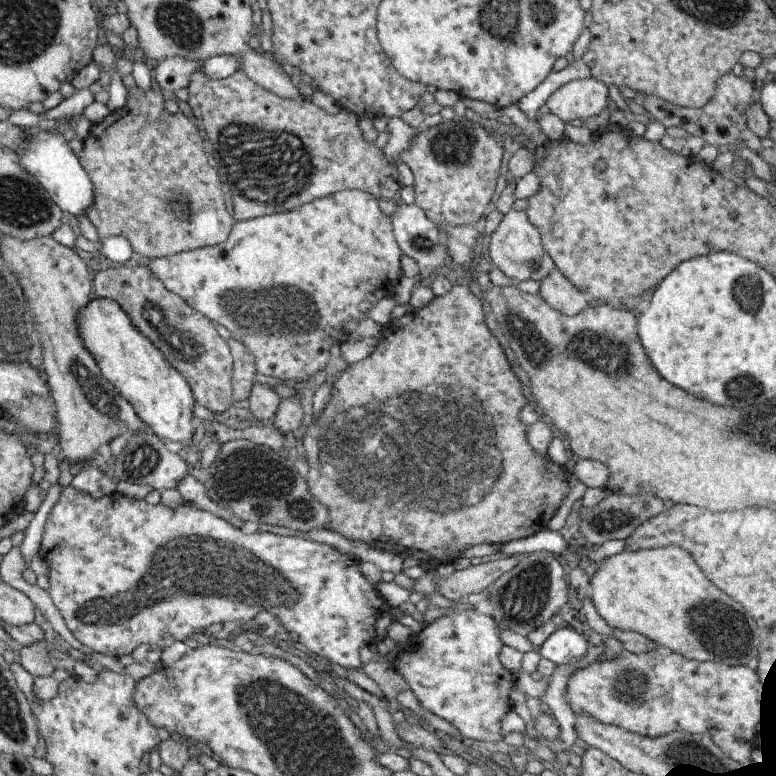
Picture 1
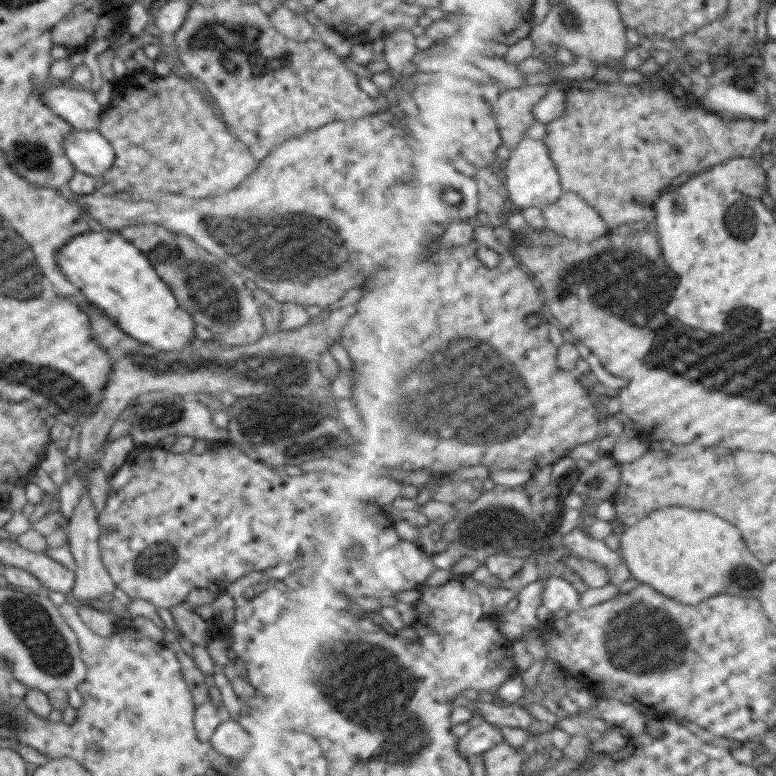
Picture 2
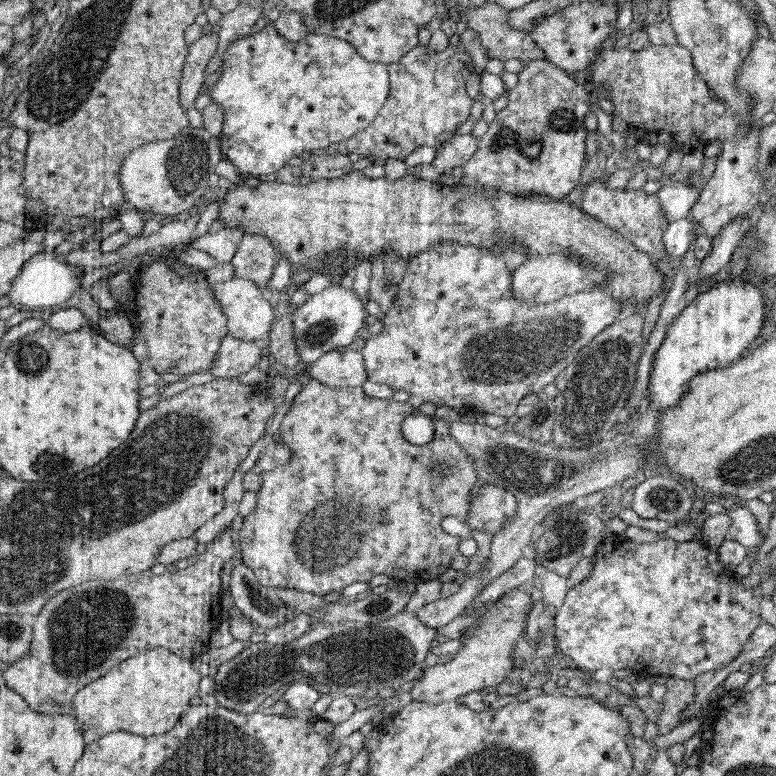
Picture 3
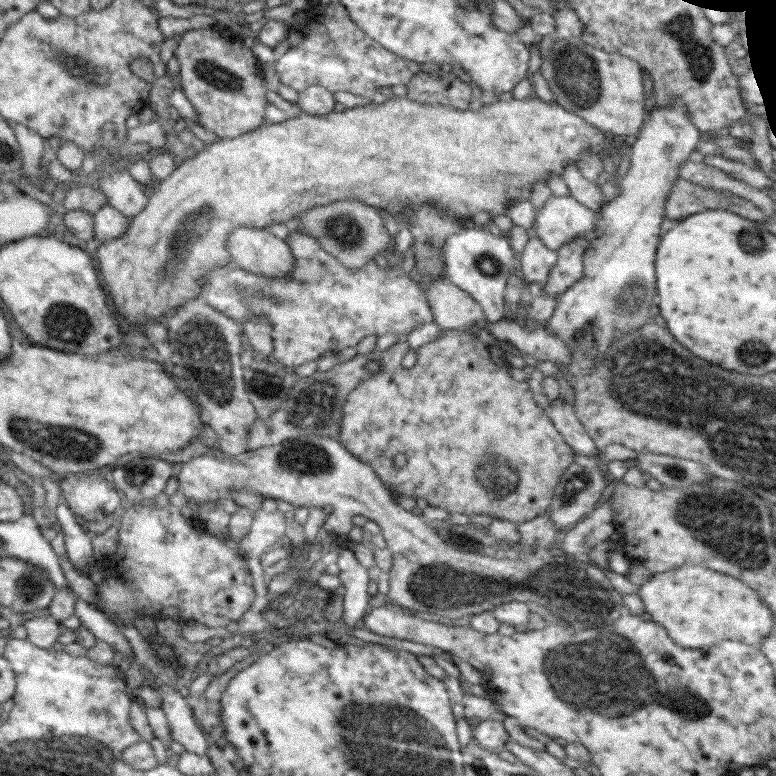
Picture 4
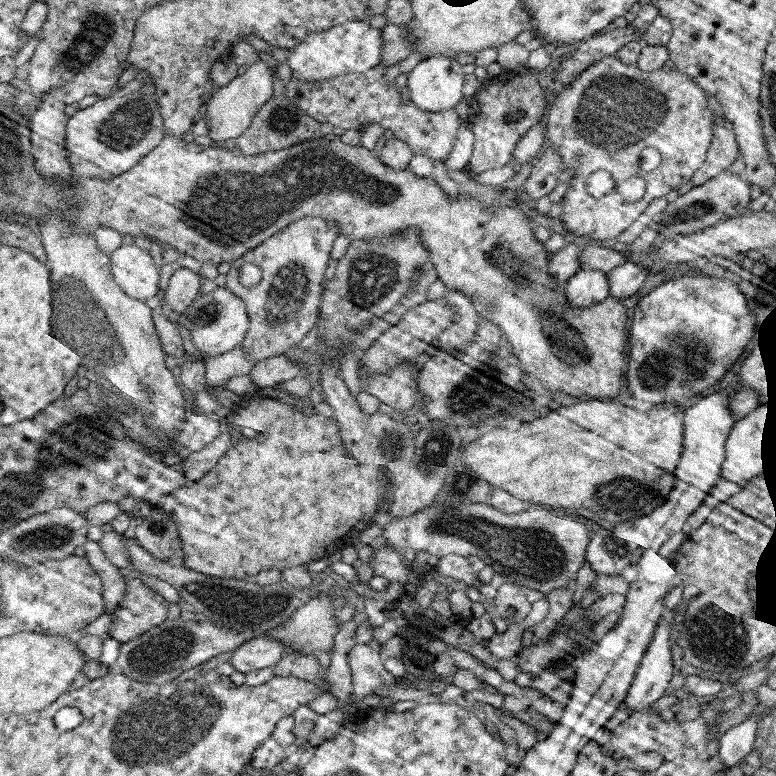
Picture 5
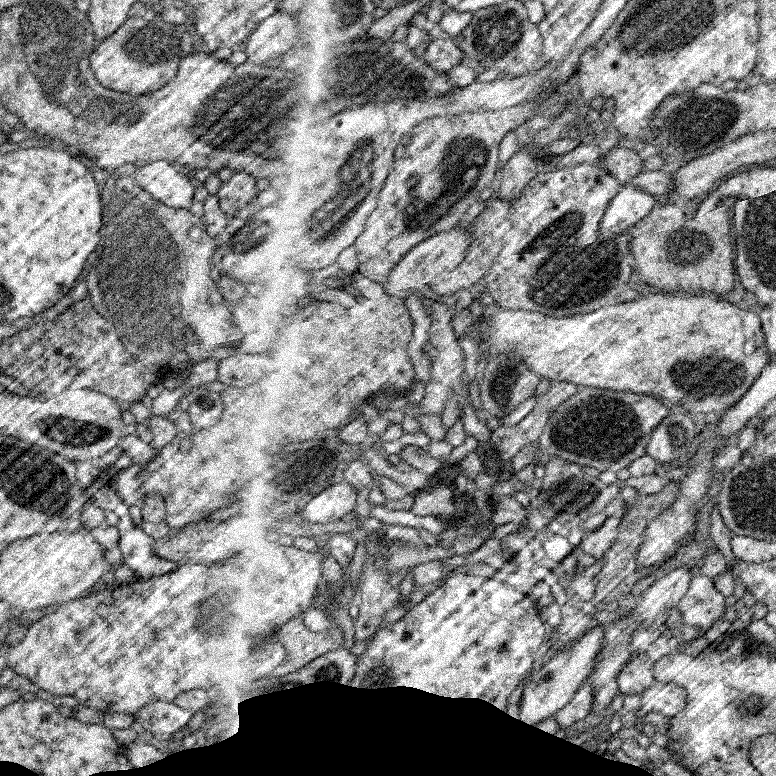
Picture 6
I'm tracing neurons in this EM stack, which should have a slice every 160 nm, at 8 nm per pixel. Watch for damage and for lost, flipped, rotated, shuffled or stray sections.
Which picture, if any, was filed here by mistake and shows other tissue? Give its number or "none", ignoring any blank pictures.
none

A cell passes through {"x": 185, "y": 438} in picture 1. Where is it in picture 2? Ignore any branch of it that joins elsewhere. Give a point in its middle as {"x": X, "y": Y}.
{"x": 108, "y": 269}

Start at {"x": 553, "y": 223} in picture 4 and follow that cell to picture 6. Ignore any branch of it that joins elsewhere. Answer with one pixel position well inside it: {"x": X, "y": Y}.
{"x": 160, "y": 181}

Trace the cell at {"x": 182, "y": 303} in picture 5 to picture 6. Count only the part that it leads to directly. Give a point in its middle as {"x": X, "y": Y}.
{"x": 238, "y": 191}

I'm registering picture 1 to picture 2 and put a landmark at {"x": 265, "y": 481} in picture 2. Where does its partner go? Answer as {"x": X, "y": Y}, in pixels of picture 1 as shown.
{"x": 228, "y": 546}

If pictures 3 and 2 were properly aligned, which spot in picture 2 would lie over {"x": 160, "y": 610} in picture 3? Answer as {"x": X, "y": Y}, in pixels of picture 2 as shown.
{"x": 661, "y": 480}

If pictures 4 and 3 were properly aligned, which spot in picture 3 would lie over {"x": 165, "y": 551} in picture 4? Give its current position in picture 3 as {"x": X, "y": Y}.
{"x": 648, "y": 590}

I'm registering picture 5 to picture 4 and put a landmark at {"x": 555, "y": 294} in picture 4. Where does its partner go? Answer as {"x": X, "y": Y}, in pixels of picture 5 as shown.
{"x": 163, "y": 336}

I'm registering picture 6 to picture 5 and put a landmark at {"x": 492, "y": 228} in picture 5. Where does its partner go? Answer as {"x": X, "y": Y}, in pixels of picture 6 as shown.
{"x": 548, "y": 123}

